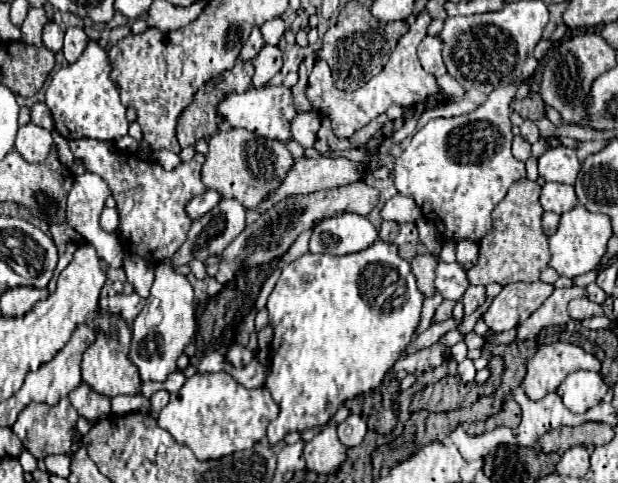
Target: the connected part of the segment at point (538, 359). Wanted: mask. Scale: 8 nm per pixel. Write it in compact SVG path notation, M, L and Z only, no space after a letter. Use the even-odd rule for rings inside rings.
M572 343L542 345L528 361L528 373L522 381L522 389L532 401L544 399L556 391L568 373L588 369L600 371L600 361Z

